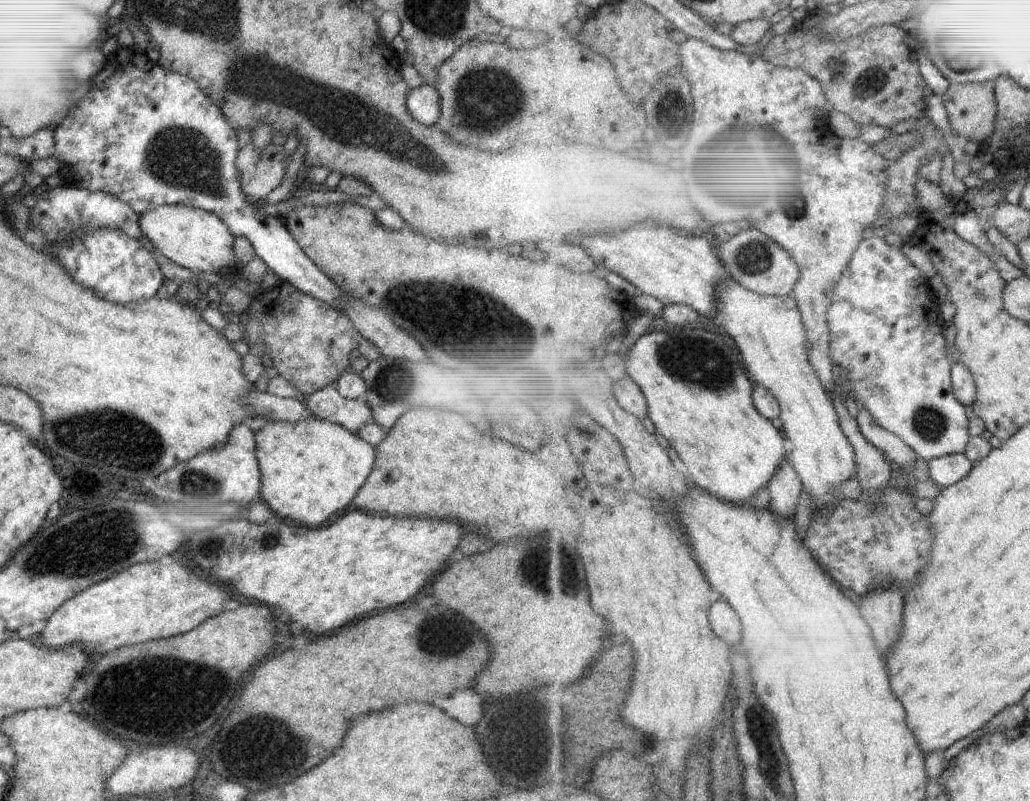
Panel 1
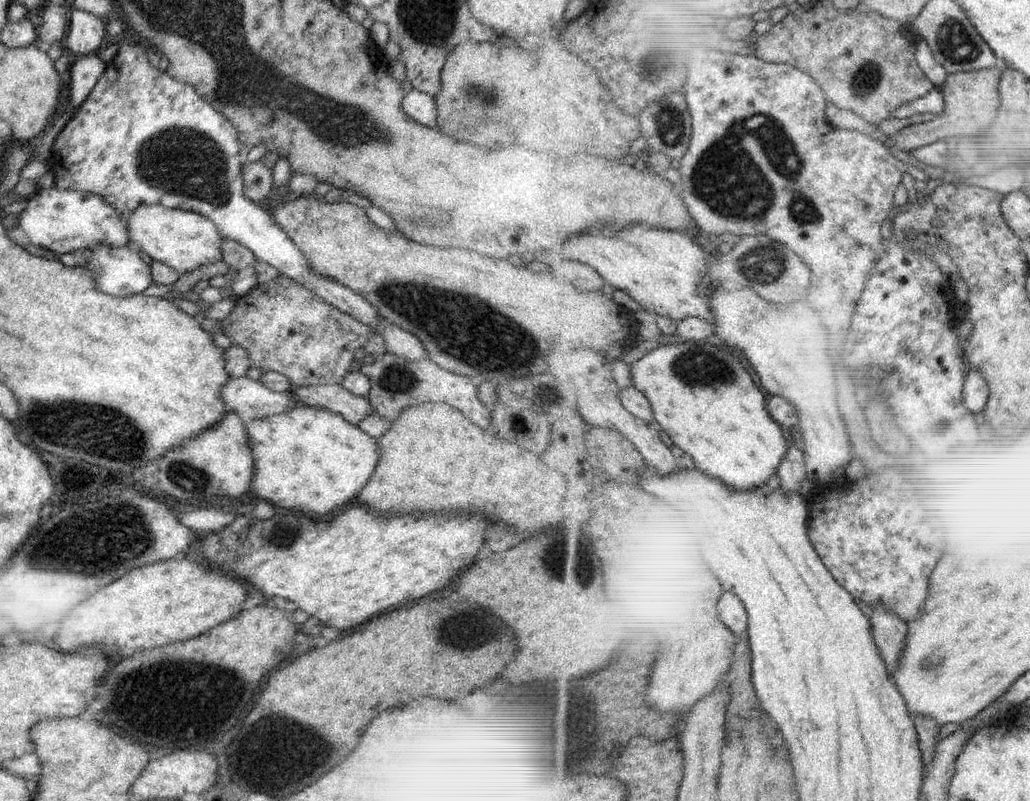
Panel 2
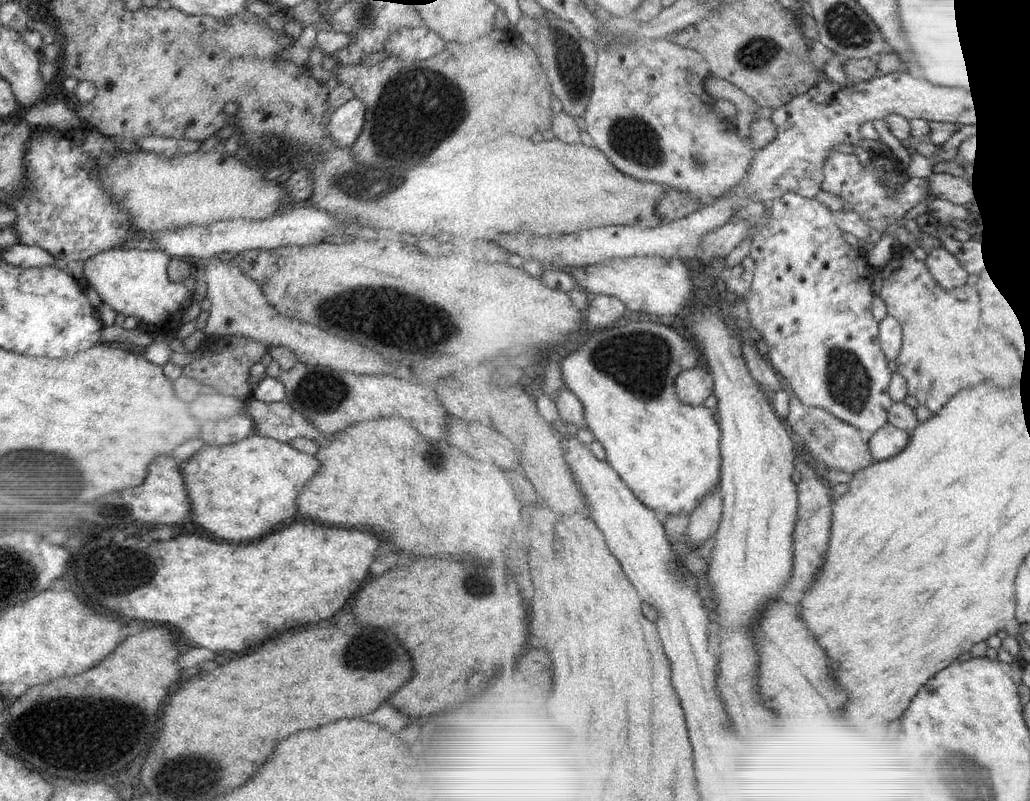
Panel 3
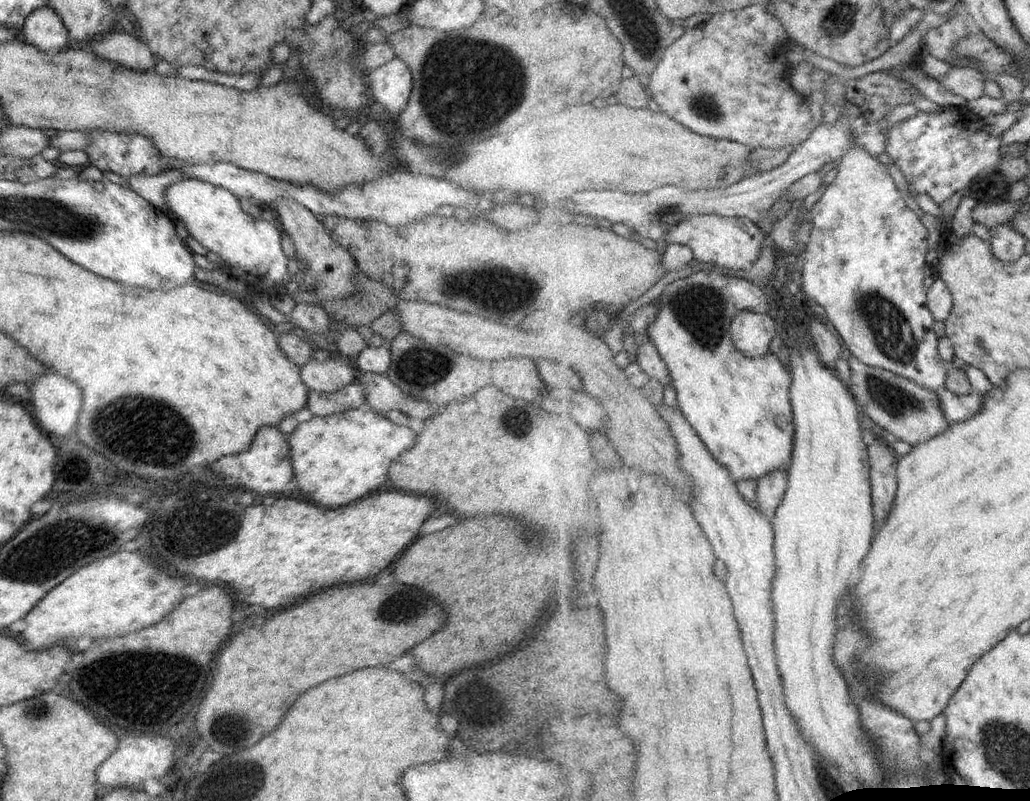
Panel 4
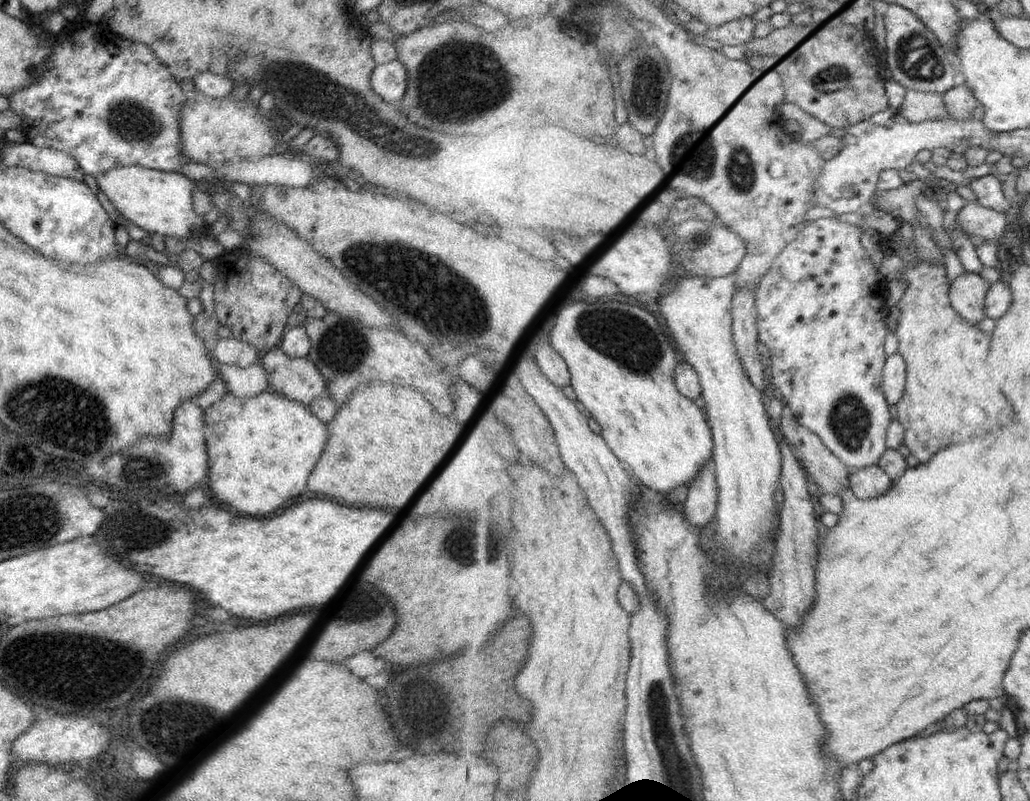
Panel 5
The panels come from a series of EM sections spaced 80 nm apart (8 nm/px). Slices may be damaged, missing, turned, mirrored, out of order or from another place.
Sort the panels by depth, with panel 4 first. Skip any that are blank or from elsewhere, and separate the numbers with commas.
4, 3, 5, 1, 2

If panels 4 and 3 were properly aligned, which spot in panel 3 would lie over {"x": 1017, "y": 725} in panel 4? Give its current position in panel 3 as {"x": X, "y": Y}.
{"x": 966, "y": 745}

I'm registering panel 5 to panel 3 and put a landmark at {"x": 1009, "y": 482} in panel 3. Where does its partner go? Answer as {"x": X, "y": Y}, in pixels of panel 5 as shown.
{"x": 993, "y": 547}

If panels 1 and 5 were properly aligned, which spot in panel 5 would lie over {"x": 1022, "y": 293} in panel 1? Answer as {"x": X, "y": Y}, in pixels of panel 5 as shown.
{"x": 969, "y": 285}

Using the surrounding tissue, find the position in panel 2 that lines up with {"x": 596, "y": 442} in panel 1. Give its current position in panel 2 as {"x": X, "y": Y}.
{"x": 611, "y": 451}

